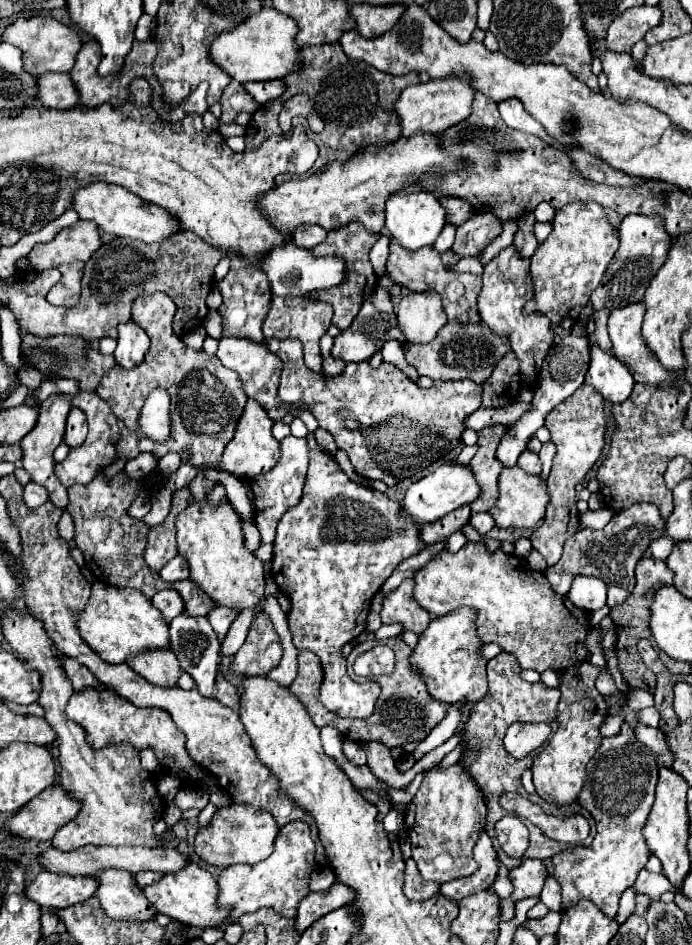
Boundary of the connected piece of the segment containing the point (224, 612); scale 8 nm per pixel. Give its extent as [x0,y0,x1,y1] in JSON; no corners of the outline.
[208,607,238,643]

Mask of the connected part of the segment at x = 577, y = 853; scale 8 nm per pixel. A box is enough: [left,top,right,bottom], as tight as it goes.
[552,723,656,919]

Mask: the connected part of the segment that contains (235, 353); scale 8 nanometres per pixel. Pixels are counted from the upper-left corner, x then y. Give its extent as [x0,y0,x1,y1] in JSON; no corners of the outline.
[216,337,308,421]

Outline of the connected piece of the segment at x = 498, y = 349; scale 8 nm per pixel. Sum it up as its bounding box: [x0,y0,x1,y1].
[404,321,512,385]

